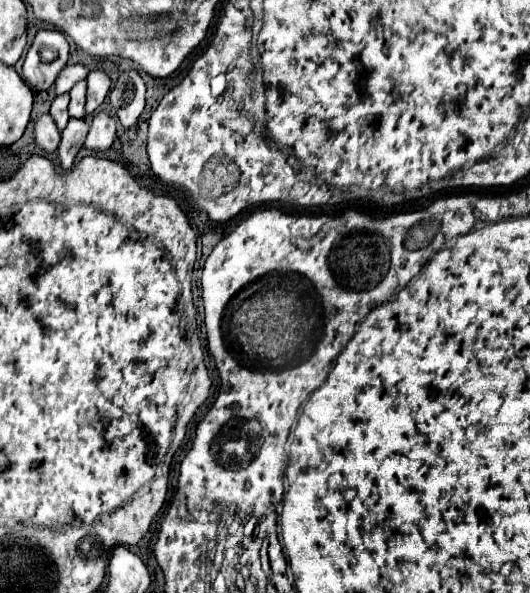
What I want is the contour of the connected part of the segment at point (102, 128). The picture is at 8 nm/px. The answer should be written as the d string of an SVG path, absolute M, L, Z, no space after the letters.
M107 112L95 114L91 130L85 140L85 148L87 150L107 150L115 140L115 130L117 130L117 124L113 116L109 116Z

